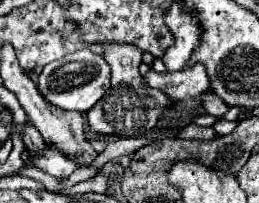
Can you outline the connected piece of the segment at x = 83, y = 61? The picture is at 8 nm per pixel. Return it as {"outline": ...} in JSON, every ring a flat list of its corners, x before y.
{"outline":[[83,48,43,68,43,72,39,74,39,92,43,92,43,96,47,96,47,100,51,100,51,104,55,104,57,108,87,112,109,90,109,76,109,64,105,62,105,58,91,52,89,48]]}

